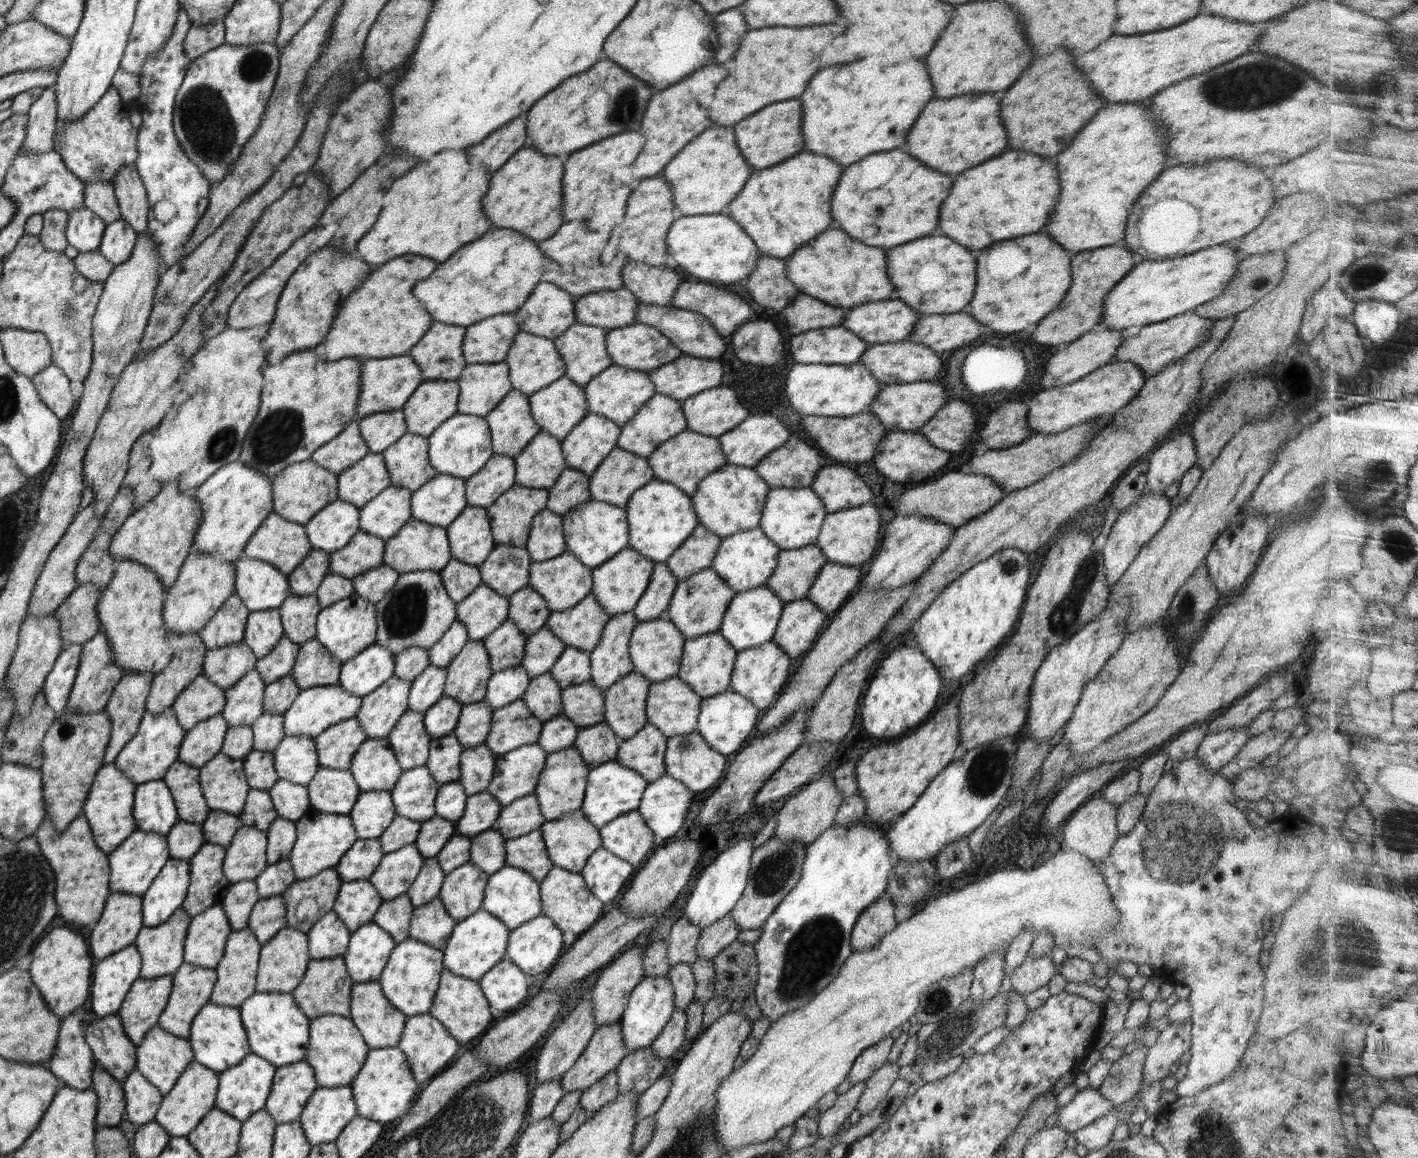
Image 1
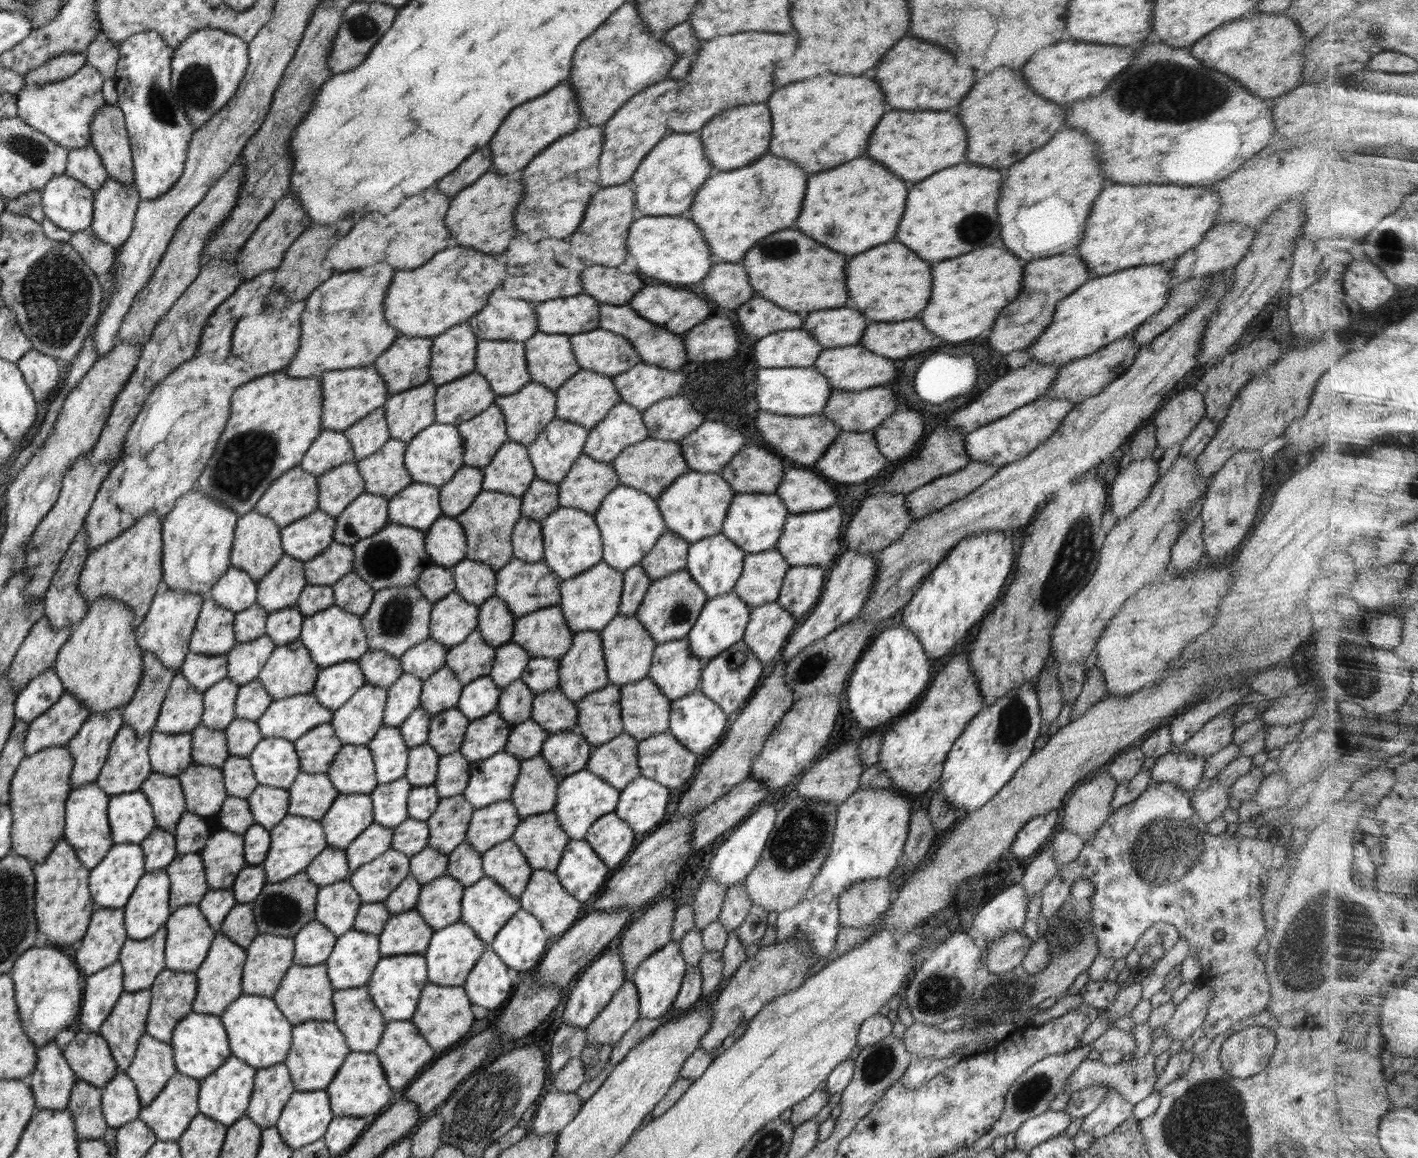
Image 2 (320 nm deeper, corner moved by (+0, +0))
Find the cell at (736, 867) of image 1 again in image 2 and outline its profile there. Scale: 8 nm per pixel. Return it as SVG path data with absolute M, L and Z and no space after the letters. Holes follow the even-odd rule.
M760 804L751 816L748 815L734 828L734 834L729 836L715 852L709 864L708 879L723 884L725 888L744 881L756 866L776 819L777 811L774 810L774 806Z

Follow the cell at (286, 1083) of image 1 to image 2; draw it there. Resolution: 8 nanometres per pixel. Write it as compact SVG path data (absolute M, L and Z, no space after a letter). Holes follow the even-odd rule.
M284 1063L259 1068L246 1111L261 1129L275 1127L286 1102L296 1092L288 1067Z

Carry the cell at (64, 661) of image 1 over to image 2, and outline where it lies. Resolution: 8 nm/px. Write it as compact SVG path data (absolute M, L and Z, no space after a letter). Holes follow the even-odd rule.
M51 667L35 676L17 694L15 700L15 720L32 722L46 712L64 694L60 677Z

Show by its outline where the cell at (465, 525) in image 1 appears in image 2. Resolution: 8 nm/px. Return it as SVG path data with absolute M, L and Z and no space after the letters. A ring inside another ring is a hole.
M440 517L425 535L426 553L432 564L451 568L466 559L466 535L456 518Z

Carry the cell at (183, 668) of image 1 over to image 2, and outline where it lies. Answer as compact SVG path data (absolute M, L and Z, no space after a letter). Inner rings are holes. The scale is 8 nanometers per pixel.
M143 652L143 671L138 688L129 703L122 708L124 725L131 726L137 736L143 737L155 728L164 697L177 672L178 670L166 668L153 652Z

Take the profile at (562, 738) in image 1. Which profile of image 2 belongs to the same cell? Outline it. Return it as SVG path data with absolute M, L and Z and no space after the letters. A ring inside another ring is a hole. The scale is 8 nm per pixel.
M531 718L512 726L503 752L522 760L540 755L542 743L552 735Z

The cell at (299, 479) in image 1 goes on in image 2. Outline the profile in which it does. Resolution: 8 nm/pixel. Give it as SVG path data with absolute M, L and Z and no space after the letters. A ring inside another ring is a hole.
M300 465L292 467L274 481L267 492L264 492L254 511L269 517L280 527L296 523L298 520L303 519L304 516L308 516L308 514L312 514L312 512L319 509L318 492L320 492L320 486L318 477L312 475L311 472L306 472Z

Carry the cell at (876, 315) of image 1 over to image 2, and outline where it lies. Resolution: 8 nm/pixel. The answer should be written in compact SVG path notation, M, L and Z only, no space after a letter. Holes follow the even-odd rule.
M852 306L812 311L804 315L801 329L809 332L823 348L858 345L870 323Z

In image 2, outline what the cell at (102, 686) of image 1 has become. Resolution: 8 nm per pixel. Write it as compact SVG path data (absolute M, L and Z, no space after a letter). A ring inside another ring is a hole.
M64 691L56 704L28 725L26 756L52 746L65 746L90 716L89 710L71 692Z

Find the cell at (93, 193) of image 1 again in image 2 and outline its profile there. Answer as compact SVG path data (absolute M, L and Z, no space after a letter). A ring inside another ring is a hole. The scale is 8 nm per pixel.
M92 146L68 151L65 173L95 193L109 177L100 155Z

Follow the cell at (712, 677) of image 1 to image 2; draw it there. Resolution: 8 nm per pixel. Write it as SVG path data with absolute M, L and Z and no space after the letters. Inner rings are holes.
M686 636L680 640L655 646L647 677L654 681L654 684L664 693L664 696L673 701L699 688L703 667L704 663L702 660L694 656L694 653L691 651L690 643Z

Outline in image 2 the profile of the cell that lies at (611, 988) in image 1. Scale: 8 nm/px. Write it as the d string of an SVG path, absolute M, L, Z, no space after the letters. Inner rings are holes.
M665 894L660 895L652 903L647 905L640 916L635 916L628 930L624 932L621 938L621 943L618 945L620 960L624 964L624 980L632 982L633 976L636 973L636 968L639 968L642 961L651 956L653 952L660 950L667 942L671 941L672 925L675 919L675 902Z

